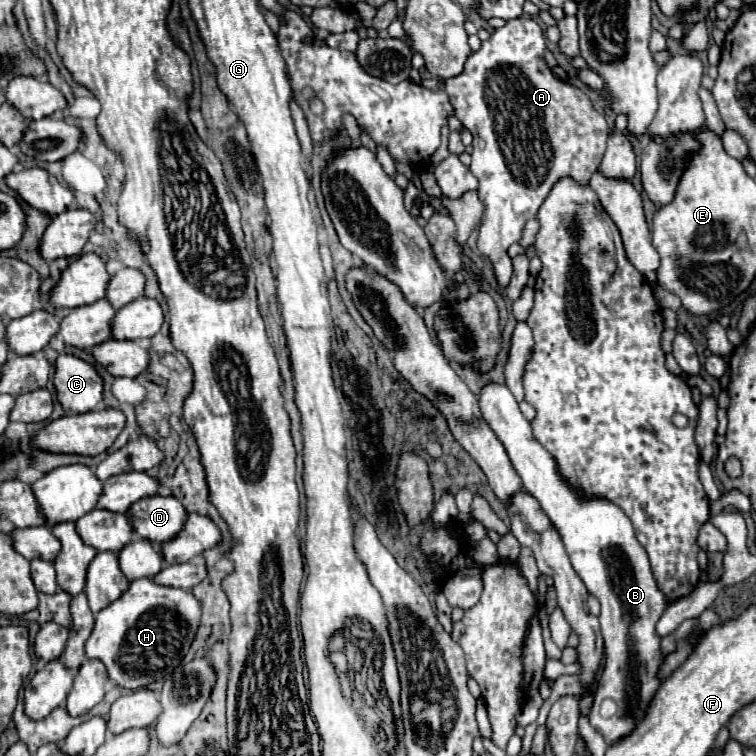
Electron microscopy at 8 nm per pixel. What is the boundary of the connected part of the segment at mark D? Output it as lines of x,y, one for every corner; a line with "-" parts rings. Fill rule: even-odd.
152,495
132,503
126,511
126,517
138,537
152,543
166,543
184,527
186,509
172,495

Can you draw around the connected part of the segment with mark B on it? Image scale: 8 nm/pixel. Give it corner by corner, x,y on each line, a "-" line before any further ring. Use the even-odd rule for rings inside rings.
500,383
484,385
478,395
478,407
482,419
502,441
524,489
538,499
544,513
556,525
572,567
584,581
586,589
598,597
602,605
600,625
606,645
606,665
588,717
590,725
604,737
604,741
614,745
636,729
636,723
644,719
652,697
662,685
658,671
664,663
664,655
660,651
662,637
656,633
656,623
668,607
666,597
654,581
648,555
636,541
632,523
624,511
604,499
580,499
572,485
560,481
552,455
534,439
530,421
520,413
508,387
-
604,699
612,699
616,703
616,713
612,717
600,715
600,703

